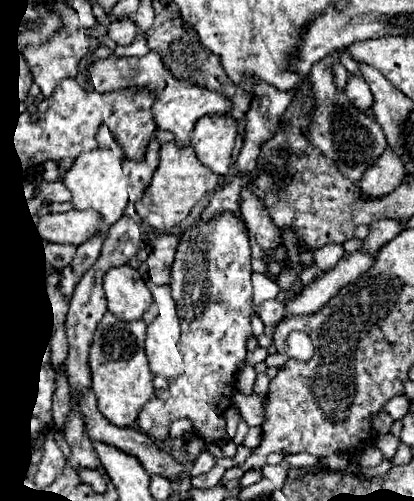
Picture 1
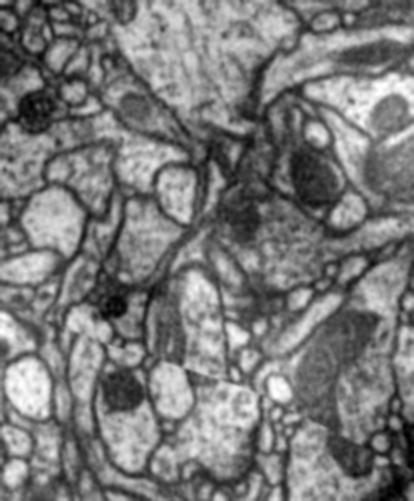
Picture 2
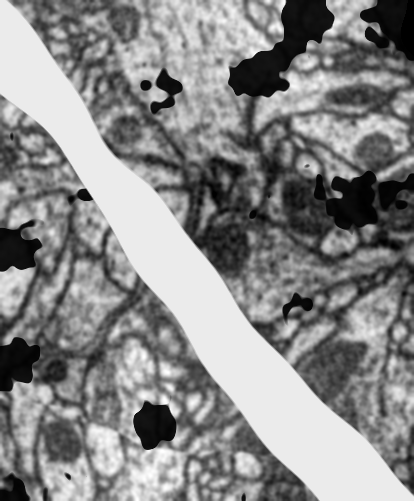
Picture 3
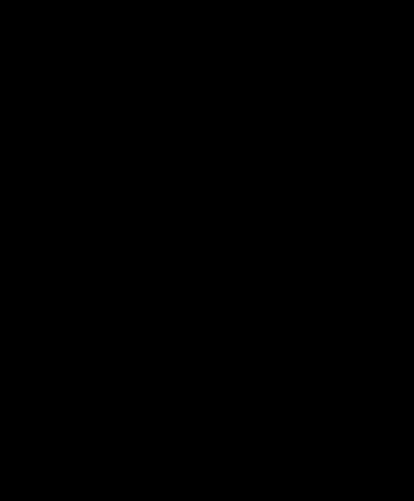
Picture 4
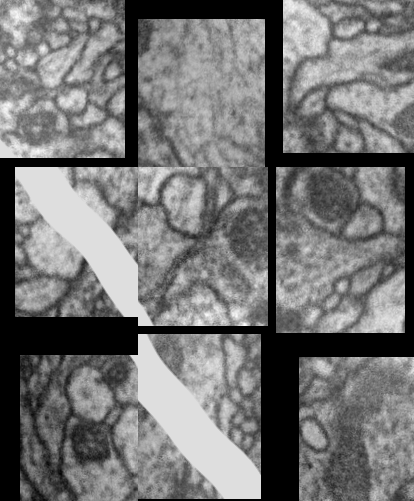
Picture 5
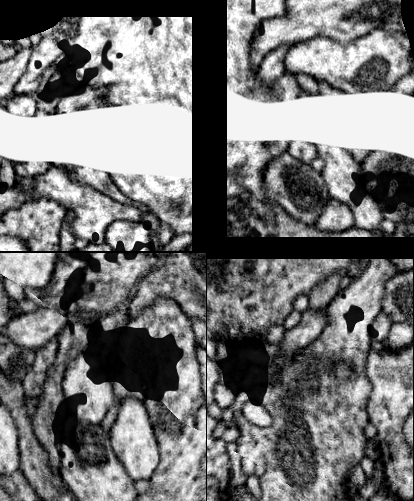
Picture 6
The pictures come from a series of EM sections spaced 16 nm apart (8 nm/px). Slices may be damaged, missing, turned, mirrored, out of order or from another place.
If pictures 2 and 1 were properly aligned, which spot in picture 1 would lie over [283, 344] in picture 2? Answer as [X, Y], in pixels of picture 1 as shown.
[308, 301]

